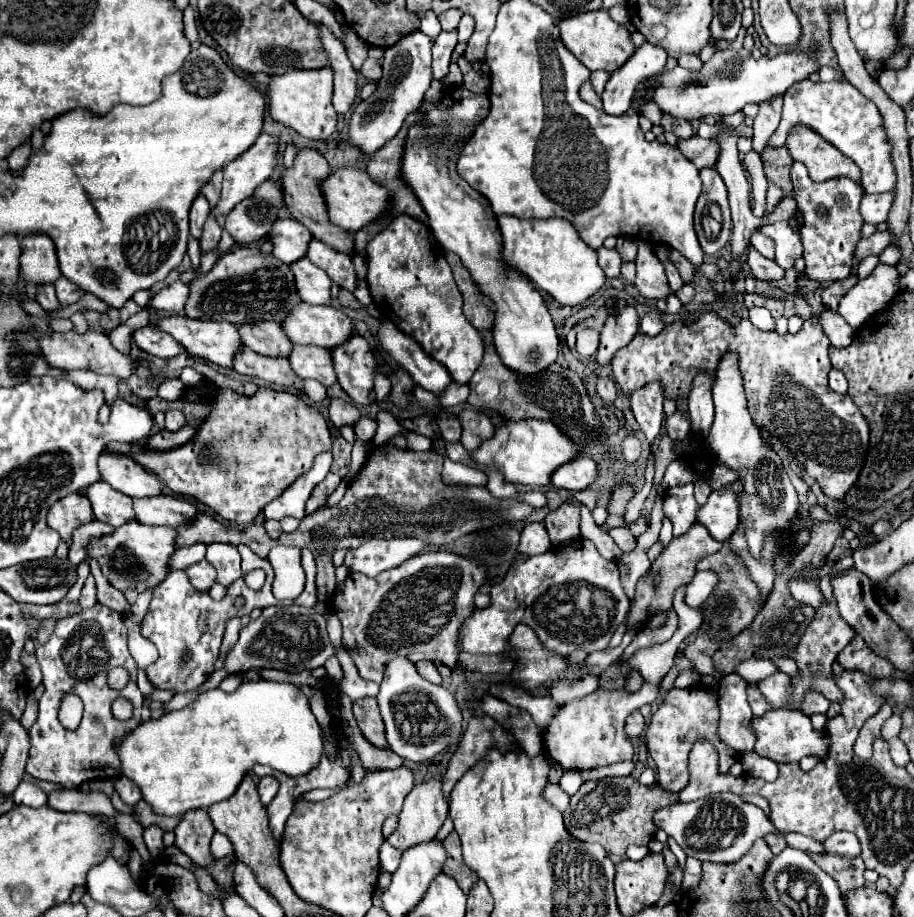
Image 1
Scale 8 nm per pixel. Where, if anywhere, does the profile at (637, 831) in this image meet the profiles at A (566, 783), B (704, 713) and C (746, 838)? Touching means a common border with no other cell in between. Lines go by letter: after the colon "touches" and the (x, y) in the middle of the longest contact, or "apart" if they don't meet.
A: touches (578, 789)
B: touches (666, 789)
C: touches (659, 809)

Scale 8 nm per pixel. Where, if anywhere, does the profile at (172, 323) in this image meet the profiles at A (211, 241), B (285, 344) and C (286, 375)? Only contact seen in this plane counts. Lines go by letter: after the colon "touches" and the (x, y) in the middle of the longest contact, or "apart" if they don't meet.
A: apart
B: touches (240, 336)
C: touches (237, 357)

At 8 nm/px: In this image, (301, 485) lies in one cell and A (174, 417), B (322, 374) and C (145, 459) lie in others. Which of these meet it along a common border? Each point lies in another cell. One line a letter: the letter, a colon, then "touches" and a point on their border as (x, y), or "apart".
A: apart
B: apart
C: touches (293, 481)

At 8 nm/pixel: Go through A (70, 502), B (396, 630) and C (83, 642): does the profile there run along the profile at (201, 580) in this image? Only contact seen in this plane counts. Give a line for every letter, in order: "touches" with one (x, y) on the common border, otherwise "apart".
A: apart
B: apart
C: apart

